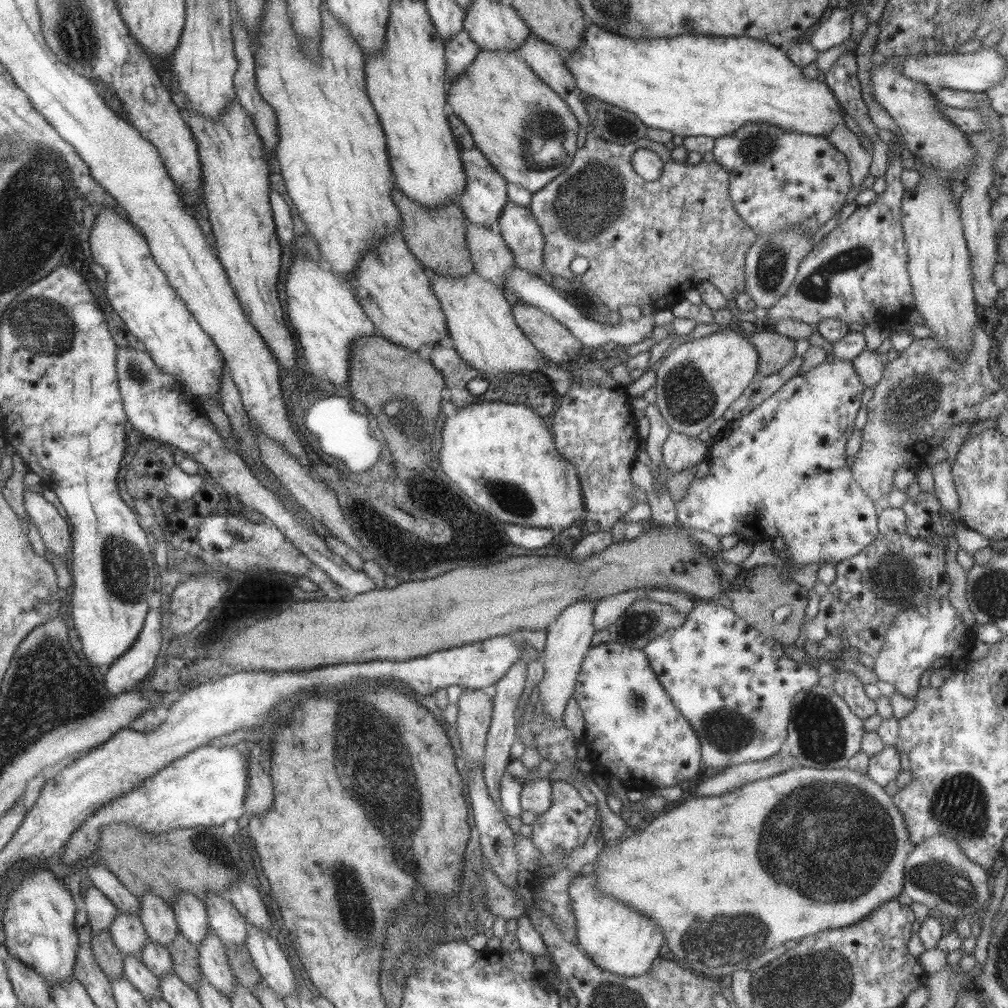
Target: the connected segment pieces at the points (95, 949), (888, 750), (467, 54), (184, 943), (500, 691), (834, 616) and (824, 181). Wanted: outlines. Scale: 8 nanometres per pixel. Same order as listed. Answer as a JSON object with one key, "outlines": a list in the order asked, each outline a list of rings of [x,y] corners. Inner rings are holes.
{"outlines":[[[[108,930],[97,932],[92,936],[90,948],[95,962],[110,982],[123,976],[123,956],[114,946]]],[[[894,745],[883,747],[868,758],[867,776],[877,785],[885,786],[895,781],[899,774],[899,755]]],[[[463,29],[453,34],[451,38],[443,40],[443,46],[445,68],[449,80],[457,79],[458,74],[463,74],[463,70],[469,66],[469,62],[479,52],[479,47]]],[[[178,931],[166,950],[172,960],[172,971],[187,987],[197,990],[201,978],[196,947],[190,944]]],[[[517,660],[511,668],[507,668],[507,672],[497,680],[490,687],[492,692],[492,716],[490,719],[490,726],[485,738],[485,750],[483,750],[483,782],[487,786],[489,796],[493,798],[493,802],[497,804],[497,808],[501,808],[501,801],[499,801],[499,780],[505,771],[505,766],[511,760],[509,756],[509,746],[515,740],[515,718],[517,702],[521,696],[526,680],[527,663],[522,660]]],[[[887,507],[877,518],[877,534],[862,550],[841,560],[836,565],[836,578],[820,596],[815,617],[803,622],[799,635],[806,642],[818,643],[825,636],[845,636],[848,646],[853,646],[875,658],[881,650],[885,631],[891,627],[899,610],[919,605],[923,597],[949,592],[945,573],[945,550],[931,545],[906,532],[906,516],[899,508]],[[895,574],[901,576],[895,576]],[[899,578],[899,580],[887,580]]],[[[747,122],[733,134],[715,138],[712,154],[713,160],[727,171],[728,194],[735,212],[756,234],[793,231],[791,224],[801,224],[801,231],[813,234],[839,212],[851,188],[849,162],[825,137],[787,132],[767,122]]]]}

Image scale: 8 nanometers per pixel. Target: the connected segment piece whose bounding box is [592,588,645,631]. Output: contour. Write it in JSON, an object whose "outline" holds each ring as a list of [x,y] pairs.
{"outline":[[[638,588],[637,590],[617,592],[600,598],[597,603],[595,603],[595,608],[593,609],[593,627],[598,631],[611,626],[616,618],[619,618],[619,616],[625,612],[625,608],[627,608],[631,602],[643,599],[643,596],[645,596],[643,589]]]}

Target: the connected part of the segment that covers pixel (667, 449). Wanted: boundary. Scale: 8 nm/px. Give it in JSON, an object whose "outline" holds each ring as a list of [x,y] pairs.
{"outline":[[[670,432],[662,445],[662,465],[667,471],[690,470],[704,459],[706,444],[697,437]]]}

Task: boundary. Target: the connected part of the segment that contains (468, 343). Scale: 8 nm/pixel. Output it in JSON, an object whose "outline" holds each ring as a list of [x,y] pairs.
{"outline":[[[425,268],[424,272],[431,279],[431,291],[435,293],[445,315],[445,325],[453,343],[452,348],[471,368],[492,380],[499,374],[515,376],[541,372],[543,367],[550,364],[515,324],[511,305],[503,297],[502,289],[487,282],[475,271],[457,278],[435,274],[429,268]]]}

